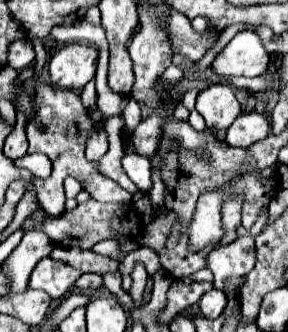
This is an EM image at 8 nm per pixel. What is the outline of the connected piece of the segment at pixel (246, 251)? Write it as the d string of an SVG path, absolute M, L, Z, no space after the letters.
M246 235L238 241L212 249L206 257L208 269L214 273L214 287L226 293L226 281L232 277L248 275L248 271L254 267L256 255L254 255L254 237Z

